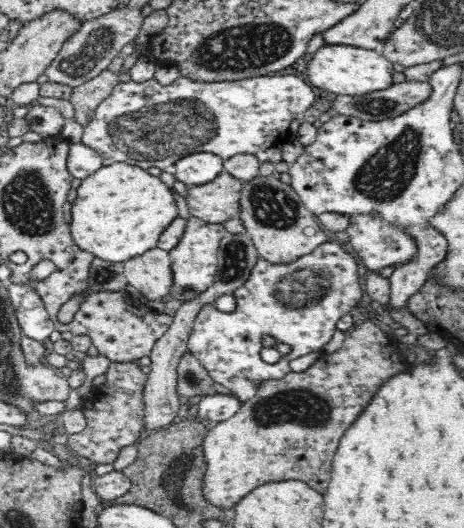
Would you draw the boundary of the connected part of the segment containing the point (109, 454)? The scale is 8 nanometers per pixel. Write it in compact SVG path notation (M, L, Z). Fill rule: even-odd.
M111 362L103 377L105 381L99 387L92 388L81 409L87 420L86 428L78 434L70 434L67 450L77 452L96 464L112 464L122 446L136 444L145 435L143 396L148 375L142 371L139 363Z

